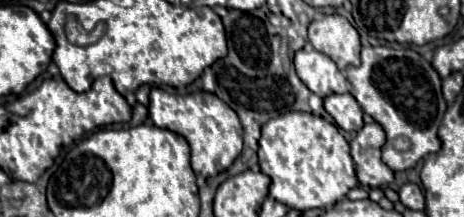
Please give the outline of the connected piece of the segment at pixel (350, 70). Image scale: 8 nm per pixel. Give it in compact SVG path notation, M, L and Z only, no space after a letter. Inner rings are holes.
M363 47L361 65L347 67L347 79L353 89L351 95L359 101L361 109L369 113L385 129L387 143L383 147L383 161L391 171L407 171L417 165L425 155L441 149L437 129L445 115L445 99L441 95L441 77L413 49L393 49L393 47ZM405 135L411 141L411 149L399 153L393 149L393 139Z

